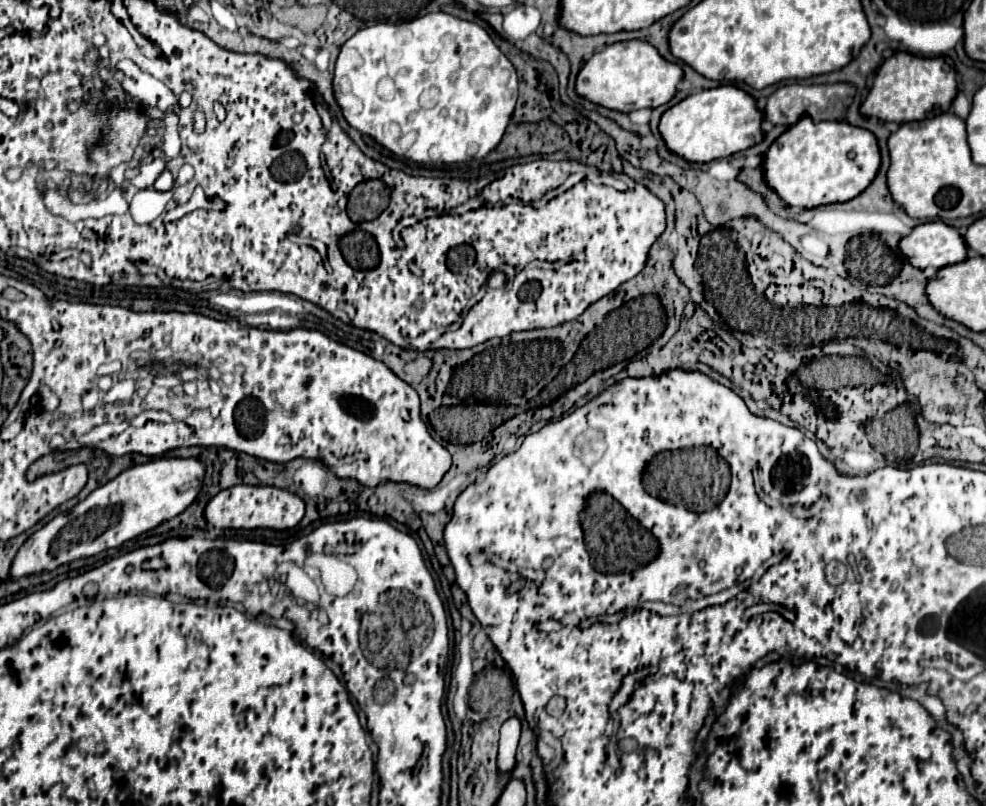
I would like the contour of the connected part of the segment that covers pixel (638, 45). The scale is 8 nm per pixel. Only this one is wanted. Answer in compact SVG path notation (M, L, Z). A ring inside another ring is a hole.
M641 39L621 41L595 53L585 67L579 71L575 81L575 91L607 109L631 113L645 107L659 107L671 101L677 93L677 83L683 79L683 69L677 63L667 61L659 51Z

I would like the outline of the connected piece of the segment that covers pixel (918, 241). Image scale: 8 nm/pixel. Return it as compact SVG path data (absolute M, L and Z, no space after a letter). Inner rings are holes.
M929 221L917 225L911 235L899 243L903 255L917 269L947 267L967 259L967 243L961 233L943 221Z

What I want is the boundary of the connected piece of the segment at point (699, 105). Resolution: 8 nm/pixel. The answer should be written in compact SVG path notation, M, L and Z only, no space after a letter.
M721 85L693 93L665 111L659 123L659 131L669 151L693 163L707 163L761 143L765 139L761 123L763 111L757 107L757 101L749 93L735 85Z

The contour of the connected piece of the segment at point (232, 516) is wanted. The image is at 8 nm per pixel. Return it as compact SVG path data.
M235 485L231 489L219 491L203 511L203 517L217 531L223 529L293 529L305 515L305 503L299 495L281 491L275 487L253 487L253 485Z

